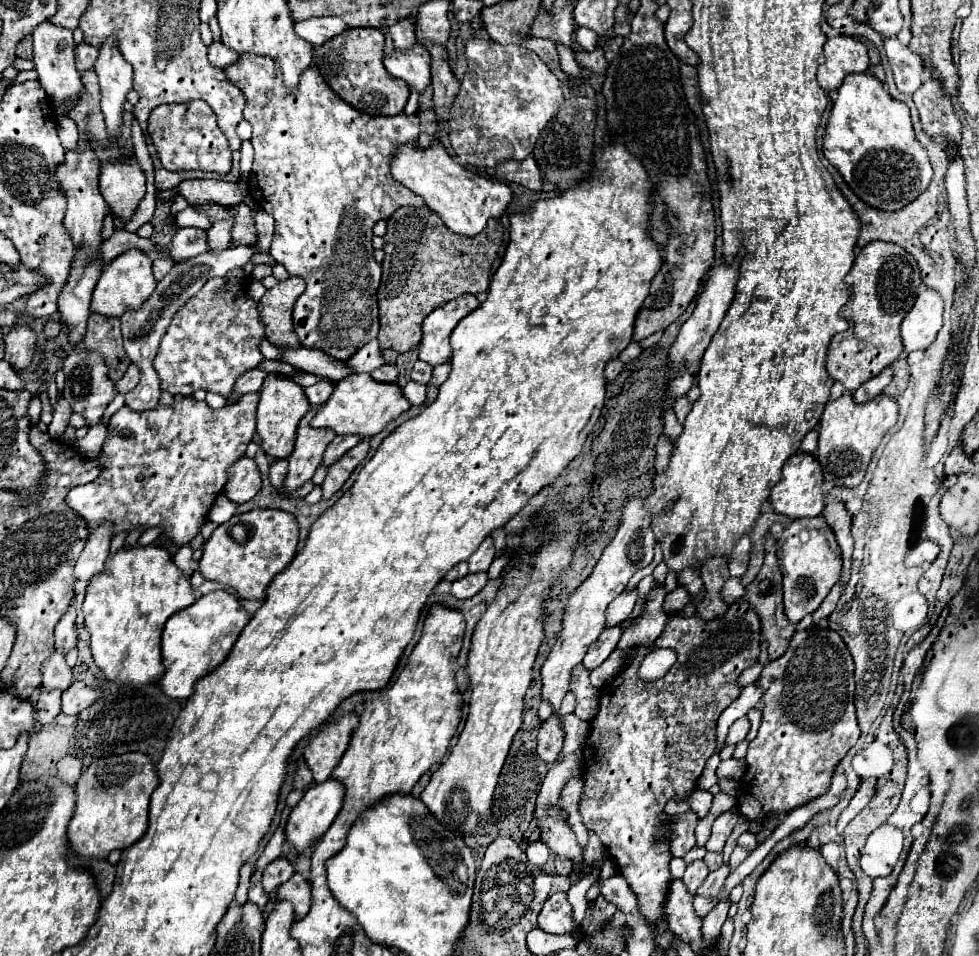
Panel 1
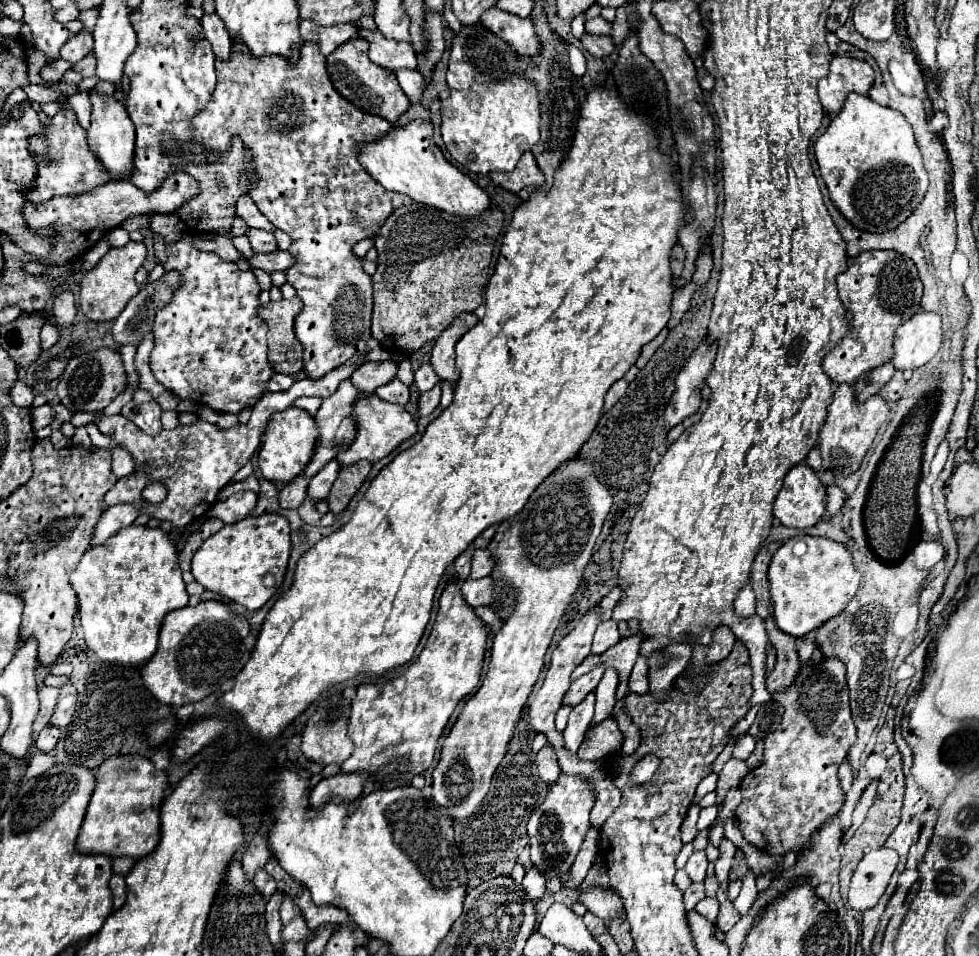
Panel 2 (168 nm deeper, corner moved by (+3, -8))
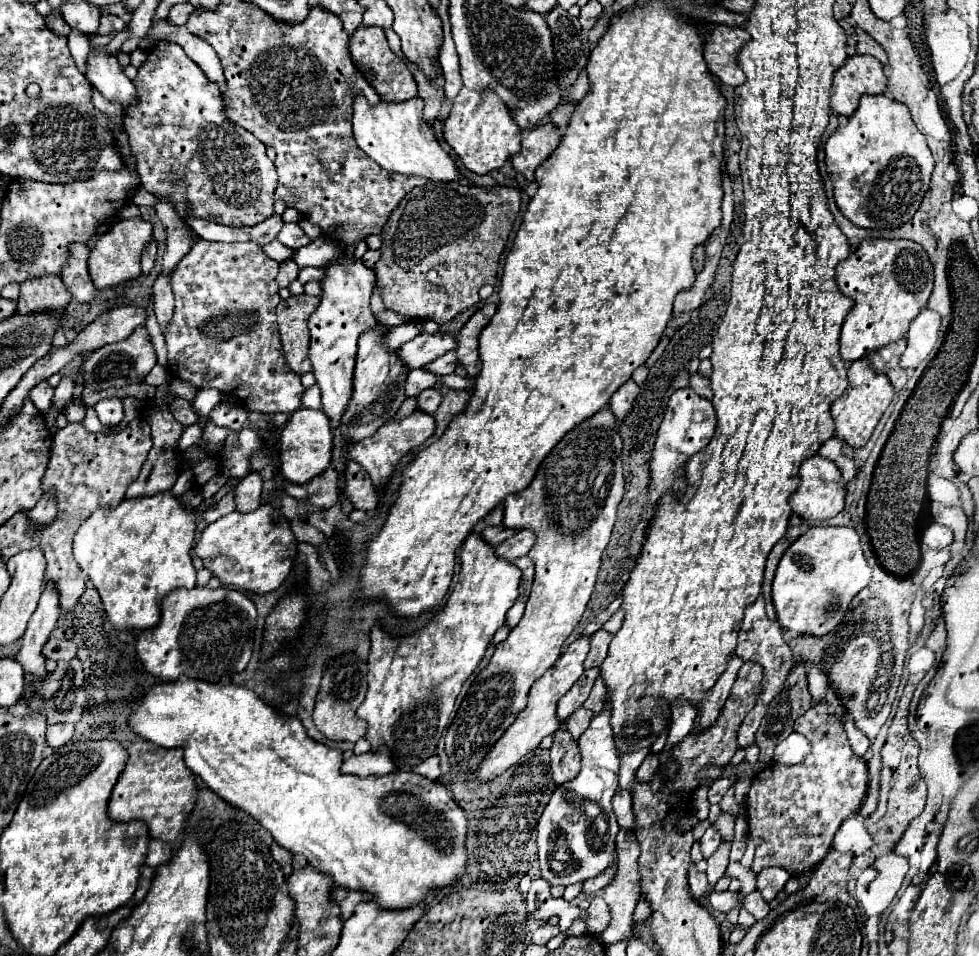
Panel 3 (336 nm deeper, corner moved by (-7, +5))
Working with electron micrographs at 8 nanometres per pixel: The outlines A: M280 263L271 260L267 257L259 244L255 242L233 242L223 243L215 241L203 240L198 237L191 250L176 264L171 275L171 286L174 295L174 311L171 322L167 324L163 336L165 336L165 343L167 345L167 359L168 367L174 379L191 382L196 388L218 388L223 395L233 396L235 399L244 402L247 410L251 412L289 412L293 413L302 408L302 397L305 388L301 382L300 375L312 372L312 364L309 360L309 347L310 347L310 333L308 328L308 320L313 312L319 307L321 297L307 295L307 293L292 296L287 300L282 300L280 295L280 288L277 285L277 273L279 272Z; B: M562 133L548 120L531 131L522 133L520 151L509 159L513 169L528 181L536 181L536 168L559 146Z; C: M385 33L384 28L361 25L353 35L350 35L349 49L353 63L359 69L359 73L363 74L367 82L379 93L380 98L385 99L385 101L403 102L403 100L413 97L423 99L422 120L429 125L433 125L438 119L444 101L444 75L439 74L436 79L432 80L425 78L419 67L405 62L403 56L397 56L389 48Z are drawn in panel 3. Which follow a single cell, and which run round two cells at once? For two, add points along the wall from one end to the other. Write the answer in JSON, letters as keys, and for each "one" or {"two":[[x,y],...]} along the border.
{"A":{"two":[[282,301],[278,304],[275,311],[281,348],[287,366],[299,375]]},"B":"one","C":{"two":[[408,63],[407,65],[416,83],[418,96]]}}

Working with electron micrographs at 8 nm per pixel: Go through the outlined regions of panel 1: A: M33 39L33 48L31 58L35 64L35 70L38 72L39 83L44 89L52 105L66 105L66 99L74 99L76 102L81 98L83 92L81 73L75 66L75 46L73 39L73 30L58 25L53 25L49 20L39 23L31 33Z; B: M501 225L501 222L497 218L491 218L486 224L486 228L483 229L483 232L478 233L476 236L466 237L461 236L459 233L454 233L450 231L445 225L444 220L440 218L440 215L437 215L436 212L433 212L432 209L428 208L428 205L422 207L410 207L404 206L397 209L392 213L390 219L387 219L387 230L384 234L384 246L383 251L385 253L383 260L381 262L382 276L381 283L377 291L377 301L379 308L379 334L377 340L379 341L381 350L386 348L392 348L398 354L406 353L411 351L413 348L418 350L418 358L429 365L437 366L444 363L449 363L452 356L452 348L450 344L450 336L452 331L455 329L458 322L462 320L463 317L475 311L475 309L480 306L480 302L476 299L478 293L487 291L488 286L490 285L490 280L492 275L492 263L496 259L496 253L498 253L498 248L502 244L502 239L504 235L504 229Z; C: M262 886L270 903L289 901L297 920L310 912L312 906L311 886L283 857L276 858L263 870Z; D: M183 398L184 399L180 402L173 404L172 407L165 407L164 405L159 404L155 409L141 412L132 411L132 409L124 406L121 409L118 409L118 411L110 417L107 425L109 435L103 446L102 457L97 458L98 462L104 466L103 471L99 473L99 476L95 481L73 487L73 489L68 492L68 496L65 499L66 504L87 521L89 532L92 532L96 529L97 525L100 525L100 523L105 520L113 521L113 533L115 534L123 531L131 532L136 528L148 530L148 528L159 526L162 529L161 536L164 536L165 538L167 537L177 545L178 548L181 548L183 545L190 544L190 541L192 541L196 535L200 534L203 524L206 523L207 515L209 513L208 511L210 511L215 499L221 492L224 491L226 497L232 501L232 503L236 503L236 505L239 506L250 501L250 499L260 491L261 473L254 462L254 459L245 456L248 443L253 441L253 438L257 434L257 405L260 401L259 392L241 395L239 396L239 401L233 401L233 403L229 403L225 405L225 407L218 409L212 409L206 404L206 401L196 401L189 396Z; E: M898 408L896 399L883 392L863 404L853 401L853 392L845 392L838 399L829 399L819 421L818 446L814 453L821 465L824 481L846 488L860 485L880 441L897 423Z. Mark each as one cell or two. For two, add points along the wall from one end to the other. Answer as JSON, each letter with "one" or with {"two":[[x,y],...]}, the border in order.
{"A":"one","B":{"two":[[475,296],[466,293],[434,308],[422,321],[422,335],[417,347]]},"C":{"two":[[295,872],[276,890],[276,896],[270,899]]},"D":{"two":[[245,456],[241,456],[226,471],[227,480],[224,490]]},"E":"one"}

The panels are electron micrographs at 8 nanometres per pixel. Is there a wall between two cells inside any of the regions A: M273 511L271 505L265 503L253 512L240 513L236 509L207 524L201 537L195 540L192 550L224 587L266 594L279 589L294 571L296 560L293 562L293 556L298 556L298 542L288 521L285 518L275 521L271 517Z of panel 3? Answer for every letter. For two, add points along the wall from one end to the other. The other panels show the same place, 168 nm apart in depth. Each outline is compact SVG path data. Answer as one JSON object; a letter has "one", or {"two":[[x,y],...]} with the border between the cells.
{"A":"one"}

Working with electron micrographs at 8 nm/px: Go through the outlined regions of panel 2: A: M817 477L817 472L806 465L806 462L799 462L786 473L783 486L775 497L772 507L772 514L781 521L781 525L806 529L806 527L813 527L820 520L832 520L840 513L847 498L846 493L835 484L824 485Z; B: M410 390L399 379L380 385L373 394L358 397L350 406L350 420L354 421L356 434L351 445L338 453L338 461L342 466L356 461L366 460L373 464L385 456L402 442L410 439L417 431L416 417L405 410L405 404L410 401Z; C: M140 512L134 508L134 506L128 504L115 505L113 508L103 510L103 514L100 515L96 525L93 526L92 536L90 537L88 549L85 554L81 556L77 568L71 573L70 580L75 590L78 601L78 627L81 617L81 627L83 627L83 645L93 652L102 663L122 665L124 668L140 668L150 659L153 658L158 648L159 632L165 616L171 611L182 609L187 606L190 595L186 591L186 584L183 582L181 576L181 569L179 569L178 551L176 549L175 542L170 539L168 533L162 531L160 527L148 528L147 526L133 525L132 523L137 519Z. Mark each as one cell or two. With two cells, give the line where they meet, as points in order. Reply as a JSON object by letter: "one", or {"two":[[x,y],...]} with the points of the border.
{"A":{"two":[[826,486],[825,509],[822,519]]},"B":{"two":[[375,392],[382,399],[389,402],[397,402],[404,406]]},"C":{"two":[[132,524],[124,526],[102,544],[88,548]]}}

